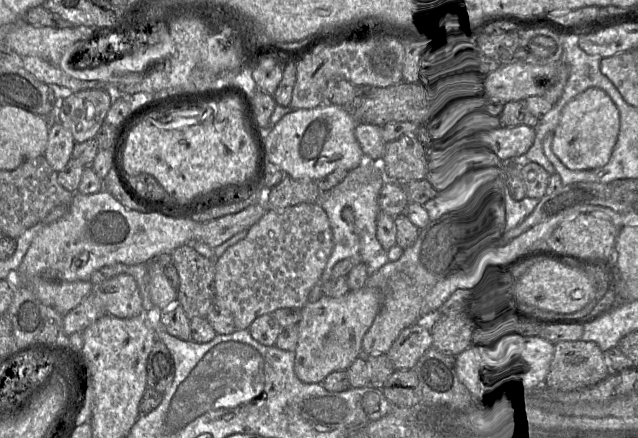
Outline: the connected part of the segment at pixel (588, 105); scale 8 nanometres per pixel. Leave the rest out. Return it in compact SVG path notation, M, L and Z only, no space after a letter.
M598 88L588 89L565 105L554 105L546 113L553 132L549 135L552 153L571 171L605 166L617 143L620 130L619 111L609 96Z

